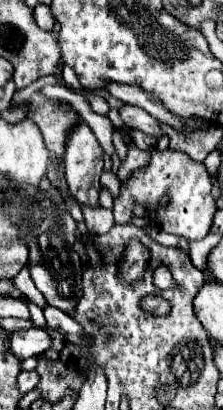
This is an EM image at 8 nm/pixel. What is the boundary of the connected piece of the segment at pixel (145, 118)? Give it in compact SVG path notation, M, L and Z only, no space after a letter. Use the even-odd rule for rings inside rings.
M125 103L125 105L119 107L119 115L121 115L121 121L131 129L139 129L139 131L155 135L155 137L163 135L161 129L159 129L159 121L155 121L151 115L147 115L139 107L133 107L133 105Z

